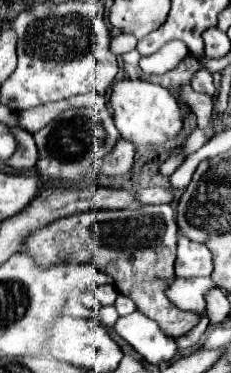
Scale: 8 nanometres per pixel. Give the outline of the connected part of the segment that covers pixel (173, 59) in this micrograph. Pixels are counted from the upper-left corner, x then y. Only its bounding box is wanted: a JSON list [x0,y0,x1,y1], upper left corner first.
[139,41,189,75]

